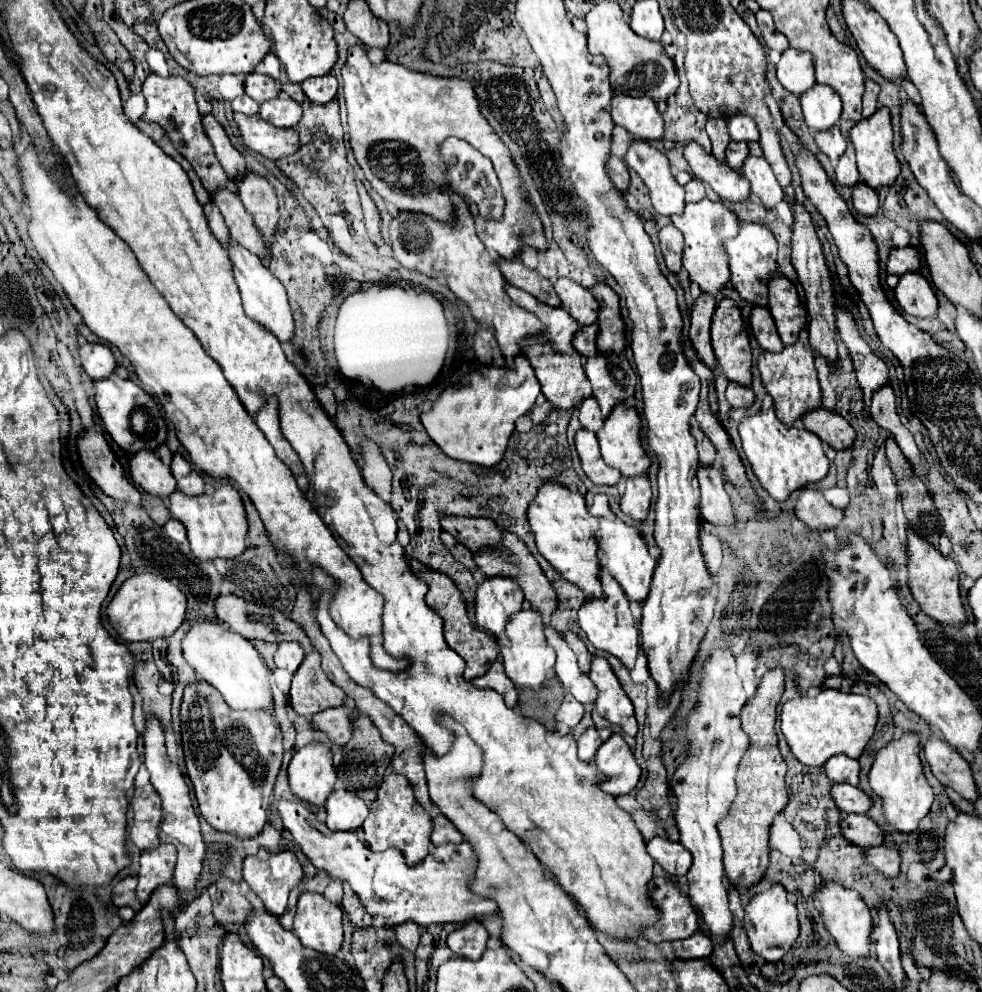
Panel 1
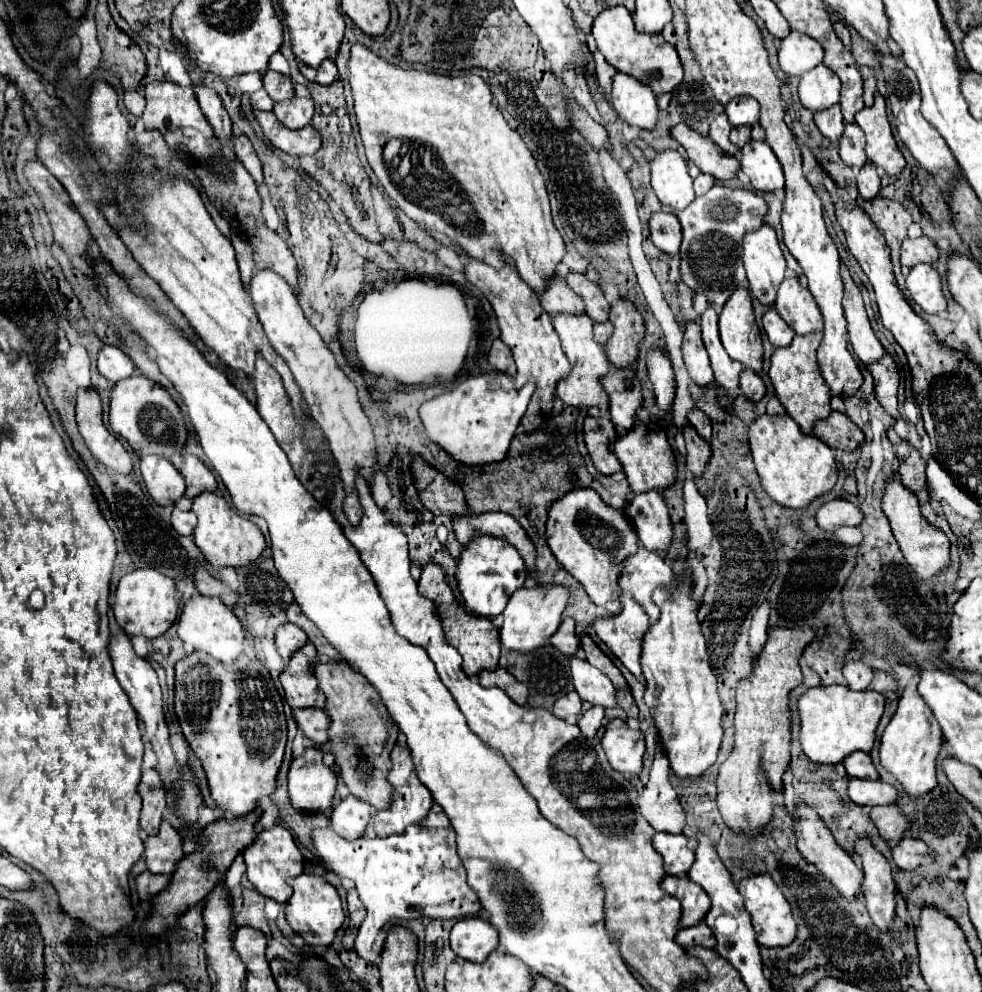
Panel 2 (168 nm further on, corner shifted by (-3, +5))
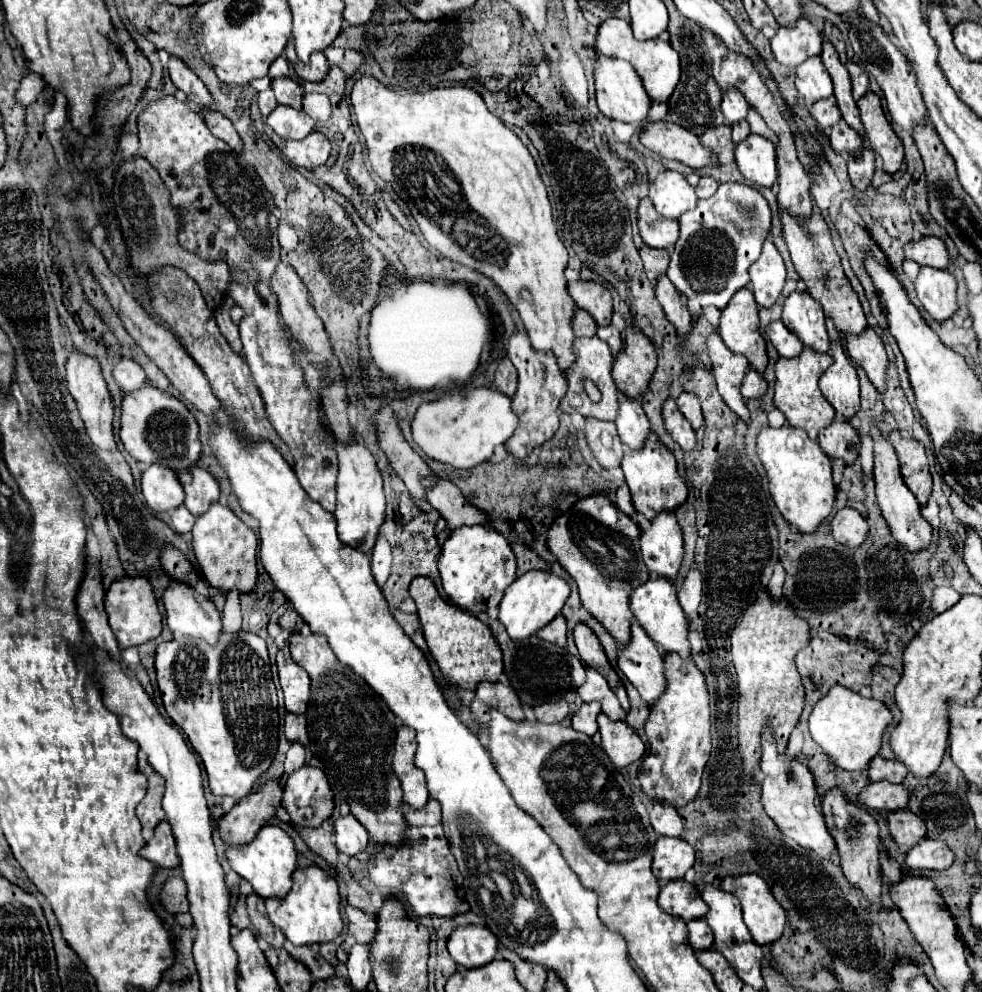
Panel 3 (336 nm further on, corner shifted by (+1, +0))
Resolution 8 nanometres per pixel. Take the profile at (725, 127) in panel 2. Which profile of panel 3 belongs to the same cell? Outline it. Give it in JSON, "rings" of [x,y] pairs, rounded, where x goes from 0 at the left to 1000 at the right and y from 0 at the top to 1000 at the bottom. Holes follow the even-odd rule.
{"rings":[[[734,125],[734,127],[726,127],[722,129],[716,137],[714,137],[714,145],[720,147],[734,165],[744,165],[748,161],[746,153],[748,153],[748,145],[744,141],[744,127],[742,125]]]}

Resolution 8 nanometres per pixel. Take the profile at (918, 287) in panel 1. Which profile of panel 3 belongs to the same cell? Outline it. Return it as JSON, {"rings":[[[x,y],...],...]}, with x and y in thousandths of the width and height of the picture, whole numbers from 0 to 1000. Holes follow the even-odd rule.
{"rings":[[[938,270],[932,282],[934,300],[952,323],[966,323],[975,313],[975,284],[964,272]]]}

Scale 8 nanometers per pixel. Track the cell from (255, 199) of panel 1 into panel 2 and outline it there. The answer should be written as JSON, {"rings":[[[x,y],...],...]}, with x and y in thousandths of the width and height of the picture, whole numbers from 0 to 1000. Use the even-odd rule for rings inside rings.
{"rings":[[[237,134],[237,148],[239,148],[241,160],[252,168],[252,172],[258,176],[258,180],[260,180],[262,184],[266,184],[266,182],[268,182],[266,162],[264,162],[264,158],[262,158],[262,154],[260,154],[260,150],[258,150],[254,138],[249,138],[249,136],[239,136],[239,134]]]}

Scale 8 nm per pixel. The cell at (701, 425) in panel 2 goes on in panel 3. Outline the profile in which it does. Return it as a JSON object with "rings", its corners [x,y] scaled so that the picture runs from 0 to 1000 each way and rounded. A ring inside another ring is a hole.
{"rings":[[[693,397],[689,401],[689,409],[693,413],[693,417],[704,425],[704,429],[708,433],[712,433],[716,429],[716,417],[714,417],[714,409],[712,403],[706,397]]]}

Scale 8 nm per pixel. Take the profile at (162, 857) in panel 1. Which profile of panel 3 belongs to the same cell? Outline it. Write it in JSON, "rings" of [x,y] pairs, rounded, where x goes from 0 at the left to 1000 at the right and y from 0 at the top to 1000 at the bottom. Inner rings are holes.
{"rings":[[[164,829],[158,835],[156,843],[148,849],[142,861],[162,875],[172,875],[172,877],[182,875],[182,863],[178,859],[178,845],[170,829]]]}

